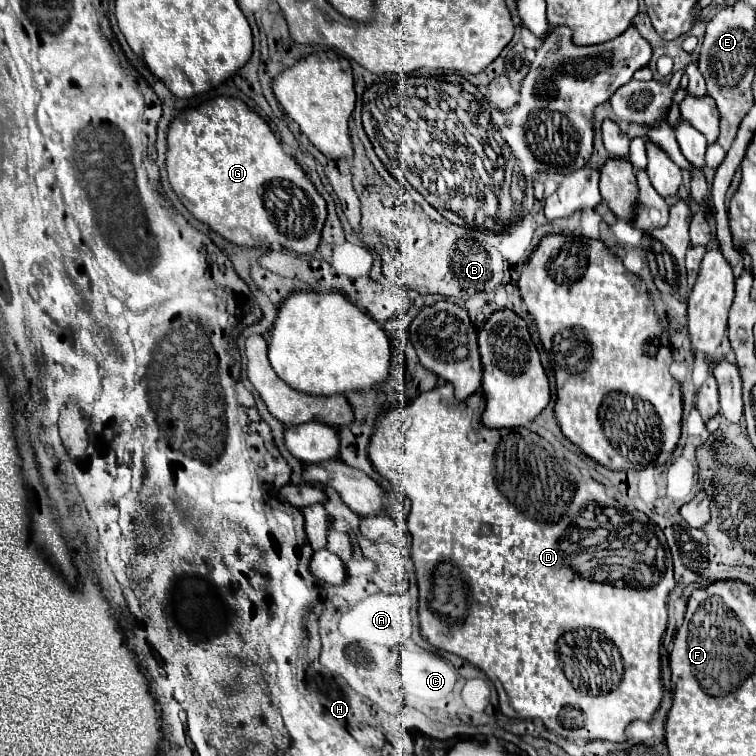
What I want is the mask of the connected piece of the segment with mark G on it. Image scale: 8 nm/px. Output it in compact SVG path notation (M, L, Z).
M220 96L196 108L181 111L169 123L169 129L167 129L167 147L169 147L167 149L167 173L169 173L171 189L181 199L181 203L189 209L189 213L195 219L199 219L201 223L209 225L209 229L213 229L215 233L219 233L227 241L231 241L235 245L241 245L241 247L255 247L257 249L257 247L269 247L271 243L279 243L281 247L291 249L291 251L301 253L301 255L311 255L317 249L317 245L321 241L321 229L323 229L323 223L325 223L325 217L327 217L325 199L317 193L317 189L313 187L313 183L309 181L309 177L303 173L303 169L297 165L297 161L283 151L281 143L277 141L277 137L273 135L273 131L269 129L269 125L255 111L251 111L241 99Z

